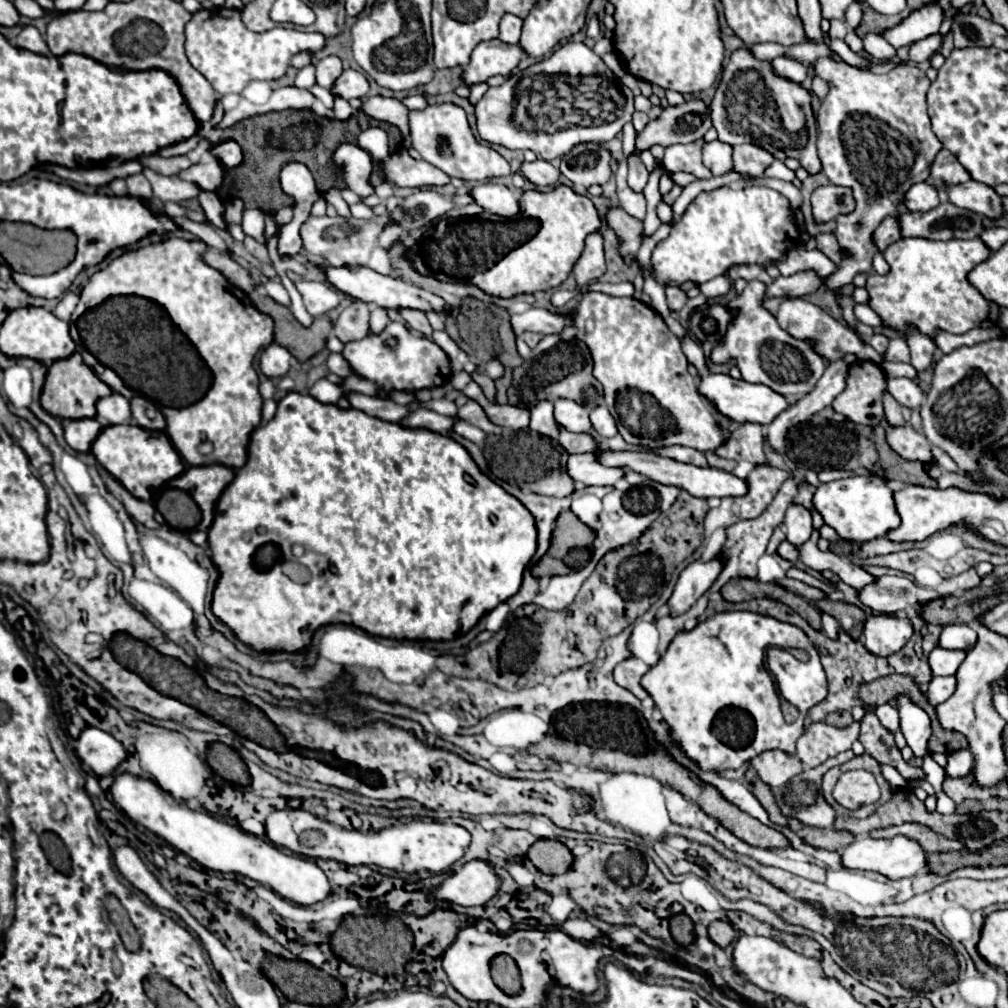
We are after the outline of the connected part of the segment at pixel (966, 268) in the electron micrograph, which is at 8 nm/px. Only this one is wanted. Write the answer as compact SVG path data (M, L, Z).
M920 237L914 239L900 239L892 243L884 251L884 259L890 265L890 271L886 275L878 275L872 271L866 281L866 291L870 295L868 305L878 313L882 323L894 331L906 331L908 327L918 329L922 335L934 339L936 331L948 331L948 333L966 333L974 327L990 325L994 327L1000 317L1000 307L992 301L986 301L966 279L966 275L986 261L990 255L990 249L980 239L970 241L924 241Z

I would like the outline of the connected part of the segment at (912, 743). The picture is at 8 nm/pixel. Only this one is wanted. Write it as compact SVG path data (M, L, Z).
M906 695L898 697L898 713L900 713L900 731L906 737L906 743L912 749L914 757L926 757L928 737L932 735L928 715L920 707L916 707Z

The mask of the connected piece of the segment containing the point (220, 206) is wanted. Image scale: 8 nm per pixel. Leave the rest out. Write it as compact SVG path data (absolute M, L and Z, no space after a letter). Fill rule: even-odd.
M202 191L198 199L200 199L200 205L202 205L208 221L210 221L214 227L218 227L218 229L228 231L228 225L226 225L226 221L224 221L224 203L222 203L218 197L212 197L210 191Z

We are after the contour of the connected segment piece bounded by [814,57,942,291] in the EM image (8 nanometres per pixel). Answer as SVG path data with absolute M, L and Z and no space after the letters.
M820 57L814 61L814 69L816 75L832 85L816 115L822 173L830 183L850 187L856 197L854 213L836 219L836 239L840 247L850 251L850 257L844 257L838 269L826 279L830 291L838 291L842 285L852 283L858 271L872 271L872 255L878 251L872 245L872 229L896 213L898 203L914 183L928 179L930 165L942 149L942 143L932 133L926 113L930 79L916 65L906 63L890 73L878 75L854 69L844 61L836 63Z

